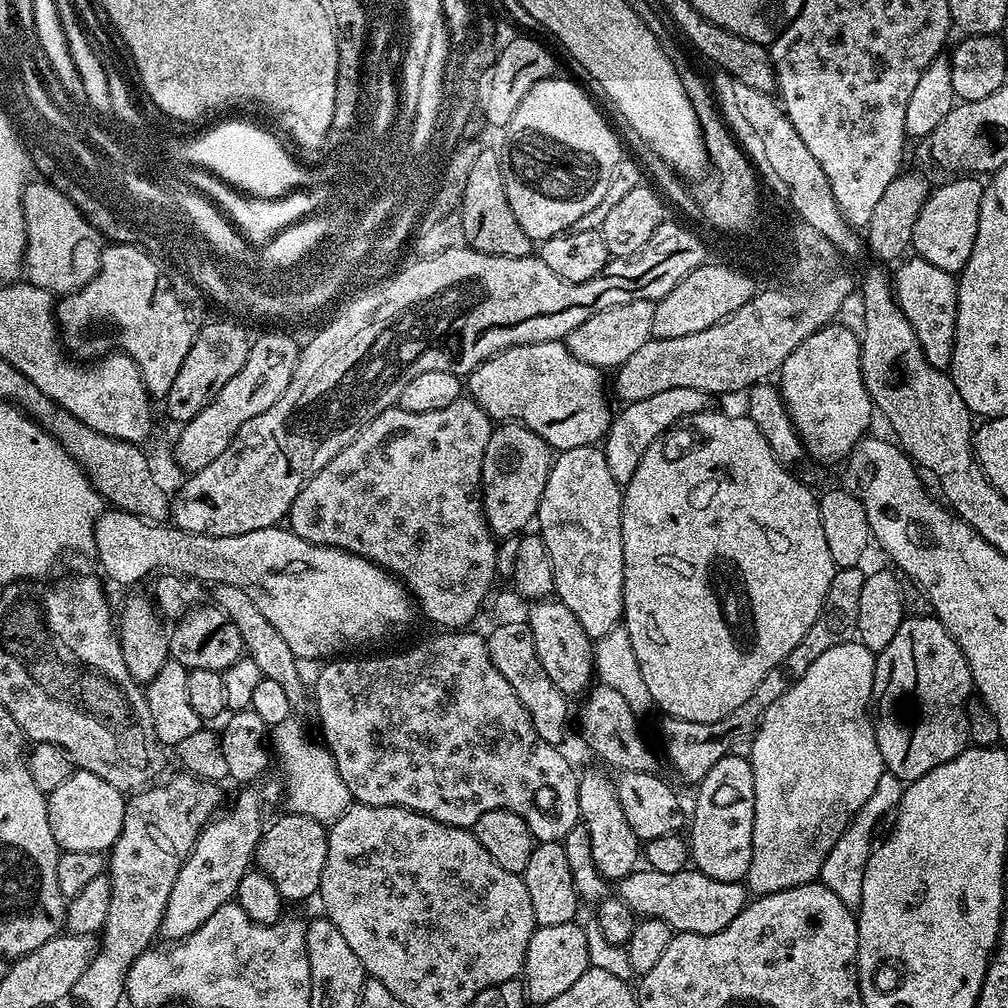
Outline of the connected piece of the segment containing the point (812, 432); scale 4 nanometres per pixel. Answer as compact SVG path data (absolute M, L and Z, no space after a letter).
M840 322L810 334L802 346L790 353L790 358L780 367L778 387L793 427L816 462L843 461L872 424L874 407L864 389L861 372L861 337L843 328Z

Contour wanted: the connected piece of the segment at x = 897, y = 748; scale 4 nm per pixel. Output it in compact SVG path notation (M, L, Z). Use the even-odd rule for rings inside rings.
M932 614L904 619L890 646L876 657L872 687L876 741L885 769L911 782L969 747L968 702L973 692L970 666L942 622Z

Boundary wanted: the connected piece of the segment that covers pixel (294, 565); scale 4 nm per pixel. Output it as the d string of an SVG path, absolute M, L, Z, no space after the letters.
M105 510L96 519L94 538L94 556L104 567L103 575L108 575L116 584L136 584L163 570L201 582L212 580L216 584L238 586L238 590L242 590L242 594L246 594L250 602L262 610L270 626L286 638L286 646L290 646L300 660L324 662L341 654L355 653L352 652L355 648L372 644L390 635L395 628L410 623L412 608L414 612L408 589L385 568L379 568L374 562L341 548L306 542L284 526L250 530L250 534L237 536L207 536L160 522L149 522L129 512Z

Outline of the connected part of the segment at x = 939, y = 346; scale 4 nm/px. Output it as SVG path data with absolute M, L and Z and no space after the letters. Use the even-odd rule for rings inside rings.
M919 258L905 259L894 274L894 293L902 314L909 320L921 343L921 350L930 366L941 370L952 367L952 355L956 342L956 293L957 277L946 270L938 270L938 266L930 266L930 262Z

